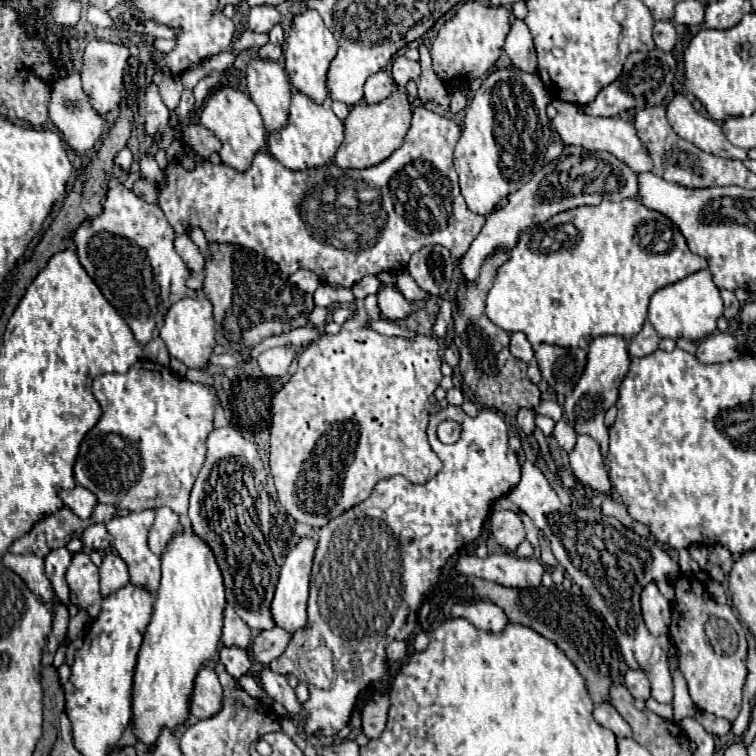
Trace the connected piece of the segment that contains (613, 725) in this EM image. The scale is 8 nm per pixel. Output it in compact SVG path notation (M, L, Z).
M609 702L595 704L593 718L595 718L601 726L613 730L615 736L631 736L631 728L629 728L629 724L625 722L625 718L623 718L623 716L609 704Z

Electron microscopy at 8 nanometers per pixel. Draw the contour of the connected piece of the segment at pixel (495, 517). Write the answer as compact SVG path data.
M499 510L491 514L491 532L495 540L501 546L505 546L509 552L515 552L517 546L525 540L521 518L509 510Z

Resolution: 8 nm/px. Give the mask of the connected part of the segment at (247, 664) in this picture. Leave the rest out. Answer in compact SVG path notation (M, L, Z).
M221 648L219 652L219 660L223 662L225 670L233 676L233 678L241 678L243 674L247 674L251 670L251 658L249 652L243 648Z

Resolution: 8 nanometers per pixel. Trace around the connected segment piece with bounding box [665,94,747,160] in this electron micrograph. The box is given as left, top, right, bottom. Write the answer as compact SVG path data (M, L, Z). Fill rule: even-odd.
M675 94L671 102L665 106L665 110L667 110L667 120L671 128L681 138L693 142L701 150L721 156L721 158L737 158L737 160L747 158L747 150L733 146L725 138L721 126L715 120L697 114L691 102L683 94Z

